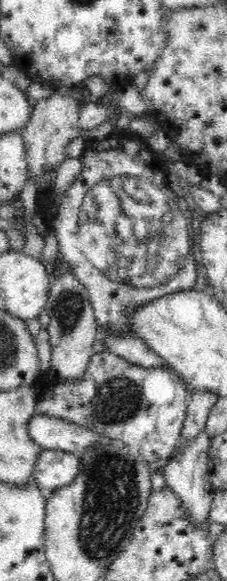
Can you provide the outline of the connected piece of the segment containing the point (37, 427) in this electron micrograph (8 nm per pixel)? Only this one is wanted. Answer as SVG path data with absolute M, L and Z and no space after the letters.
M37 414L31 416L27 431L33 443L43 449L57 450L75 454L87 452L105 436L79 424L69 423L55 416Z

